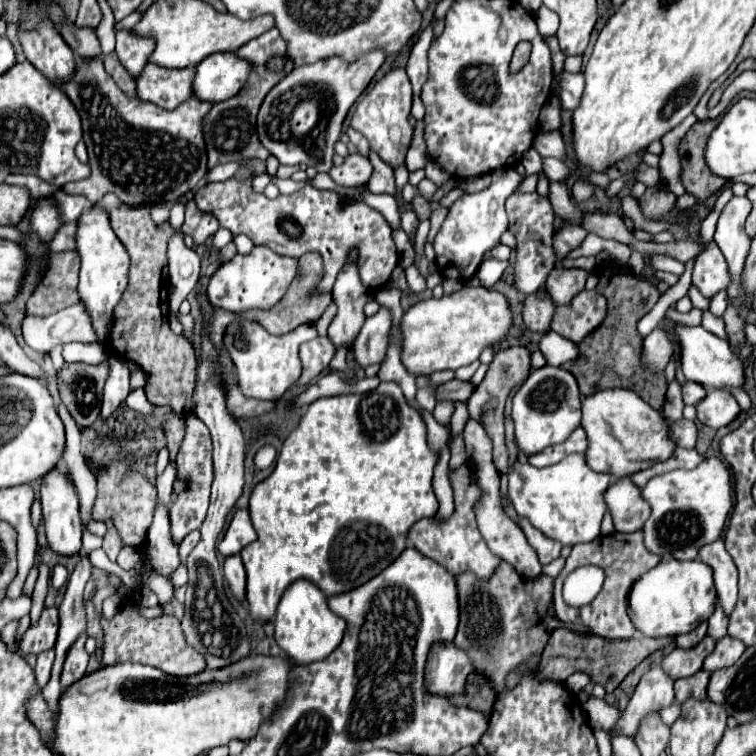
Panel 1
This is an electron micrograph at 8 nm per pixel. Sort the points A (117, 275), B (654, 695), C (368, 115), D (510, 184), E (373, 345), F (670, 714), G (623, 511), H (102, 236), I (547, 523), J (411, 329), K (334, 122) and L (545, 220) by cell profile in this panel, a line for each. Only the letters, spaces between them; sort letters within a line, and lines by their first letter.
A H
B
C
D
E
F
G
I
J
K
L

